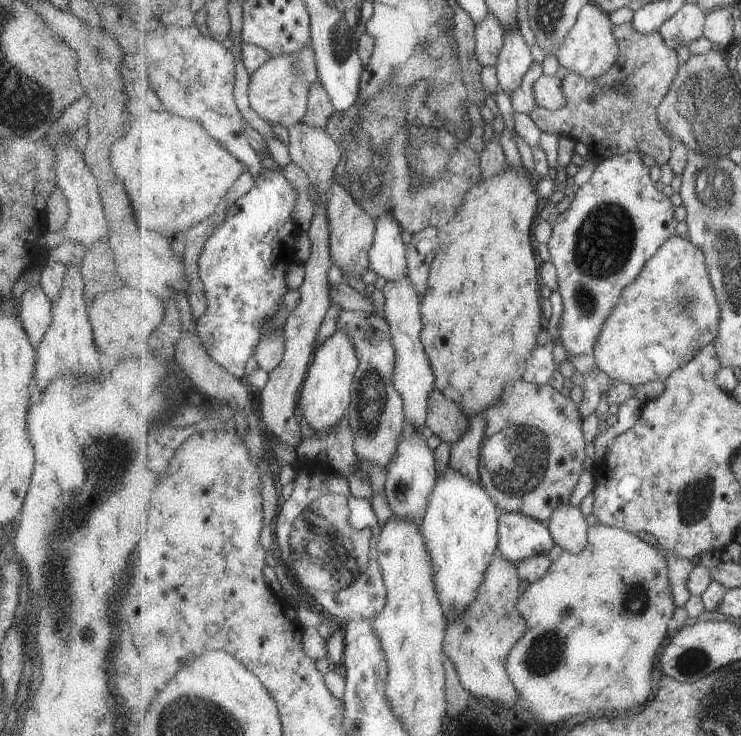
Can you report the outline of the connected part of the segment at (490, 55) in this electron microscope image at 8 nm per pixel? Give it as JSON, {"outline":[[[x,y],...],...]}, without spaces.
{"outline":[[[489,13],[483,22],[476,25],[476,55],[483,67],[496,66],[505,44],[506,30],[495,13]]]}

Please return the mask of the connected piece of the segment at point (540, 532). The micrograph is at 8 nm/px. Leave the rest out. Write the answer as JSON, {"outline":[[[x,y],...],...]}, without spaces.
{"outline":[[[503,513],[500,518],[502,555],[517,566],[537,555],[546,555],[556,542],[546,522],[521,513]]]}

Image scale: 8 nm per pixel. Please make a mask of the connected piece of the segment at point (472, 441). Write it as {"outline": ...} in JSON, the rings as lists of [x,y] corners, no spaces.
{"outline":[[[485,414],[471,417],[468,434],[459,442],[451,445],[449,466],[463,473],[474,483],[481,483],[480,460],[483,451],[483,440],[486,439],[488,419]]]}

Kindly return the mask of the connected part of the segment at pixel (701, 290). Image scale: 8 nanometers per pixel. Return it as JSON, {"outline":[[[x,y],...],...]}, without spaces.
{"outline":[[[676,234],[648,260],[635,282],[624,288],[620,302],[606,319],[600,340],[594,347],[595,363],[605,377],[619,383],[631,386],[653,381],[665,383],[677,369],[688,365],[704,348],[717,340],[720,335],[720,314],[721,307],[704,250],[688,237]]]}

